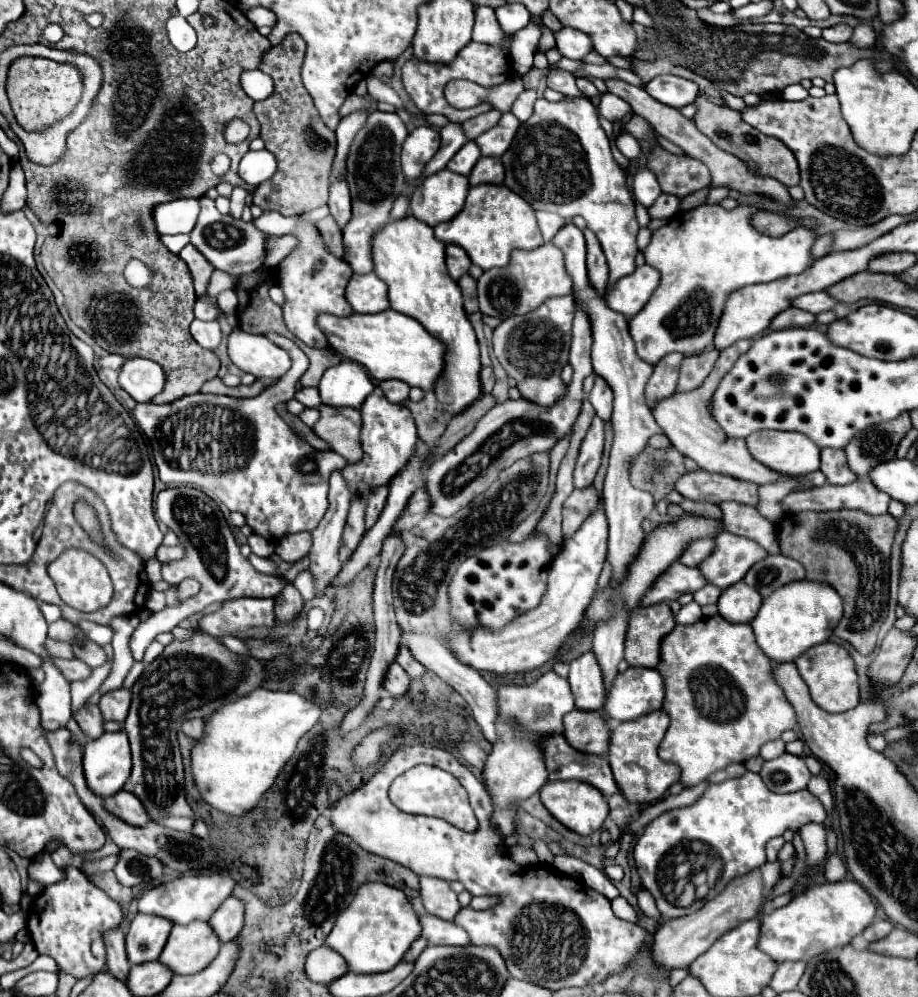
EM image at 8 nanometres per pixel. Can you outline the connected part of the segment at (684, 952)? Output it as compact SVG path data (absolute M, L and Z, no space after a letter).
M779 861L765 863L763 867L755 869L753 873L735 877L715 899L707 901L695 913L691 913L687 917L679 917L679 919L665 921L655 931L653 957L661 965L665 965L665 967L671 967L671 969L687 969L695 961L695 957L699 957L701 953L705 953L723 933L731 931L733 927L737 927L745 919L753 919L757 915L759 907L763 905L765 897L771 893L771 889L777 883L777 879L781 879Z

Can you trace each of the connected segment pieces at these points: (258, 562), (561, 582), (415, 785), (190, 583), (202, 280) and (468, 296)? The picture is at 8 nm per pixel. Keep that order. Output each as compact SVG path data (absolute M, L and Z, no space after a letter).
M249 555L249 563L257 569L257 571L261 571L261 573L271 573L271 575L275 575L275 569L277 569L277 565L271 561L271 559L263 559L263 557L257 557L257 555Z
M597 509L583 521L579 531L571 539L565 539L561 553L553 559L541 605L537 605L529 613L521 613L521 617L515 617L511 625L505 625L505 629L461 629L459 625L453 625L447 633L441 635L441 639L461 663L471 665L477 671L509 675L539 669L543 663L555 657L557 649L585 619L585 609L589 607L589 601L593 601L593 595L597 591L597 579L603 569L605 555L607 521L605 511Z
M417 765L417 767L409 769L407 773L403 773L401 777L397 777L391 783L389 797L405 813L441 817L441 819L449 821L451 825L457 825L463 831L477 831L477 819L473 815L465 789L451 773L447 773L443 769L437 769L431 765Z
M185 579L177 585L177 599L179 601L185 601L197 593L199 593L199 583L195 579Z
M189 243L185 245L181 251L179 251L179 257L187 263L189 271L191 271L191 277L193 277L193 287L195 287L195 293L199 297L205 295L205 289L207 289L207 283L209 283L209 277L213 273L213 265L209 265L209 261L205 261L205 257Z
M467 273L465 277L461 277L459 281L459 287L463 291L463 299L465 299L465 311L467 313L475 313L479 311L479 305L477 305L477 281Z

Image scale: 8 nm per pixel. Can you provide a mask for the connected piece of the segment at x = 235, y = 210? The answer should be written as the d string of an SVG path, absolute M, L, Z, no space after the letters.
M235 187L235 189L233 189L233 195L229 197L229 199L231 199L229 215L233 215L235 219L241 217L241 211L243 211L243 207L245 207L245 197L247 197L247 193L245 193L243 187Z

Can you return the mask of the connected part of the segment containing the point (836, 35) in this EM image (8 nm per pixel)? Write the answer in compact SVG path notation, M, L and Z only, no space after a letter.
M835 25L829 29L823 29L823 39L831 41L831 43L845 43L849 41L853 29L849 25Z

